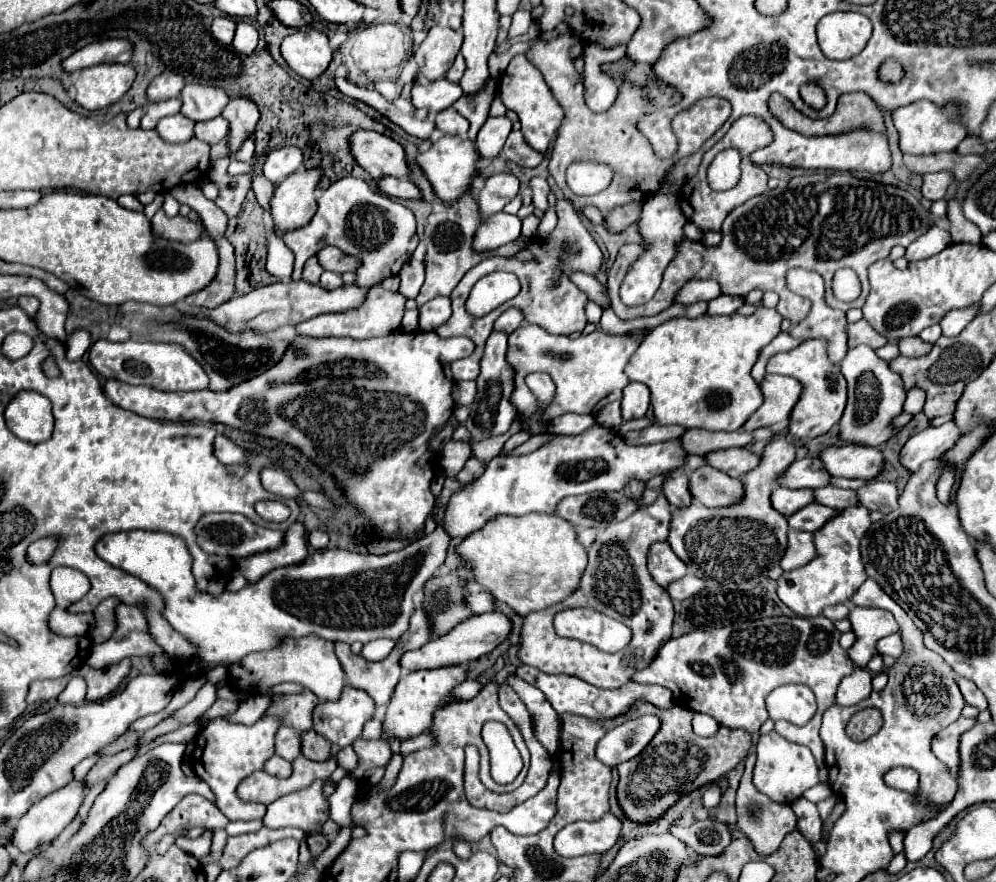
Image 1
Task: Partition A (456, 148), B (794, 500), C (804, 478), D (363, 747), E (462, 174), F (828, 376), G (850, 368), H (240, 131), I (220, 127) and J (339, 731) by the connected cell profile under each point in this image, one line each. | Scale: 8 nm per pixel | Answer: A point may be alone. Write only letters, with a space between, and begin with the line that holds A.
A E
B
C
D
F
G
H
I
J

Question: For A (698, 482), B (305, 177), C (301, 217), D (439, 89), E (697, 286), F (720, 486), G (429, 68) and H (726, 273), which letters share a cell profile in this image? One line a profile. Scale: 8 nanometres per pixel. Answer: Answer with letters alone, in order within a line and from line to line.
A F
B C
D
E
G
H

